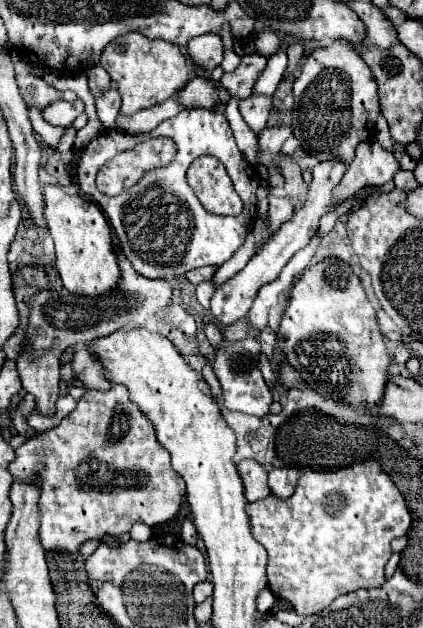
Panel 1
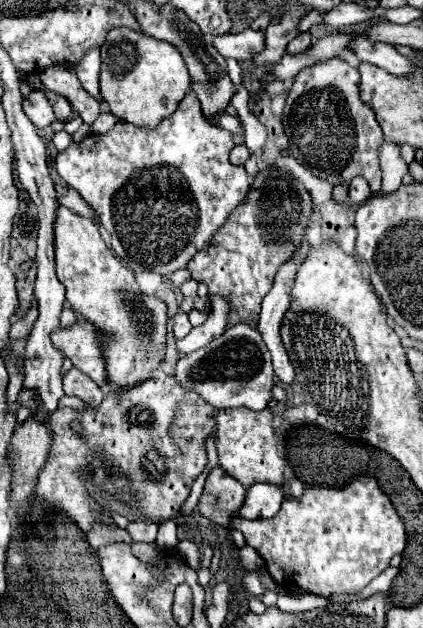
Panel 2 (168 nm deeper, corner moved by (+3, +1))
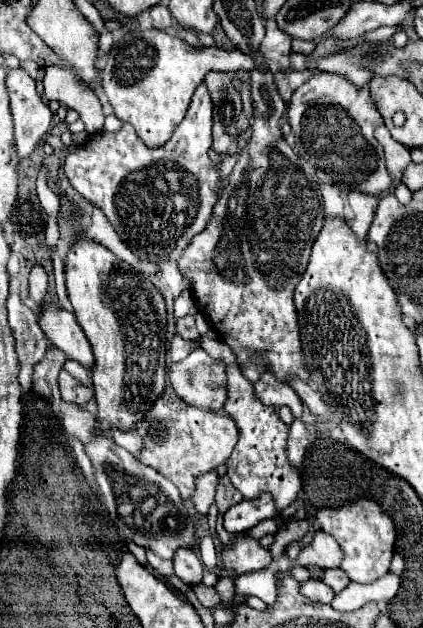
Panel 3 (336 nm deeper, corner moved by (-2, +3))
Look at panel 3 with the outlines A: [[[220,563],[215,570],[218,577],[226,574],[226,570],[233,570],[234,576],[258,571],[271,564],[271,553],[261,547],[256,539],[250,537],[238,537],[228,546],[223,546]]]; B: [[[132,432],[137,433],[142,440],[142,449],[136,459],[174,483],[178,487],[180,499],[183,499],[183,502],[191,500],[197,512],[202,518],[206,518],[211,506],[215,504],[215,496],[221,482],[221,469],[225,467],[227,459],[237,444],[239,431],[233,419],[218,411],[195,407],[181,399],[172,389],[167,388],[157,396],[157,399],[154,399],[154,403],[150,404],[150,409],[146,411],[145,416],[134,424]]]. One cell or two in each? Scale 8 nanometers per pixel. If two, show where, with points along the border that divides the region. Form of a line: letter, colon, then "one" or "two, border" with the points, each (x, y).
A: one
B: two, border (220, 471), (213, 469), (204, 472), (195, 482), (195, 489), (191, 499)

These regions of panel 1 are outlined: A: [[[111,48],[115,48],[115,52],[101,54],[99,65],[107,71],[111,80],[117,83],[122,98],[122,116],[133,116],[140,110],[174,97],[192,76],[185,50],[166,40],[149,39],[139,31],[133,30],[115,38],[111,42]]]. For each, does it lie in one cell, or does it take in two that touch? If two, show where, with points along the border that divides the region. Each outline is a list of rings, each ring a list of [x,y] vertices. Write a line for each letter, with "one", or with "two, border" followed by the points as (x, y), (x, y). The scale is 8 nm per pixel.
A: one

